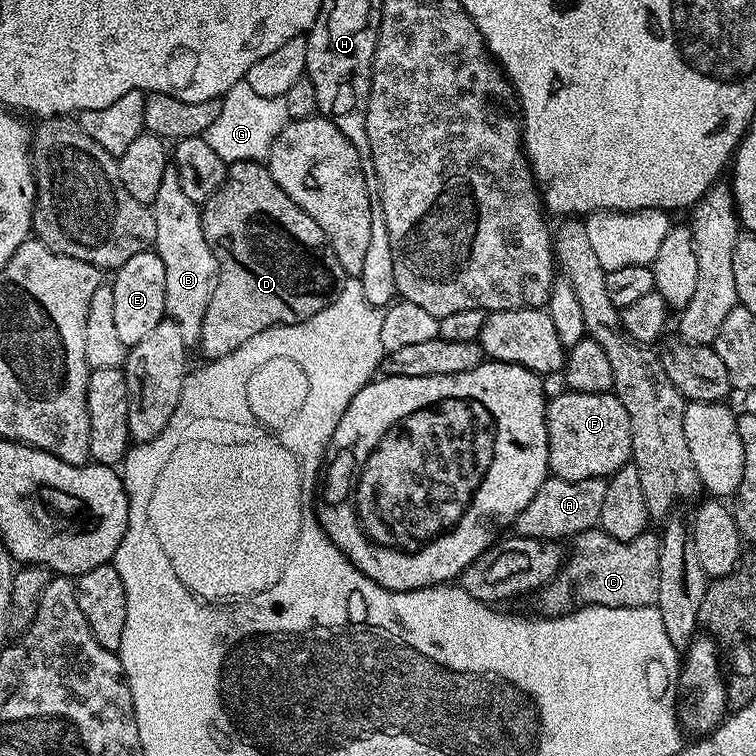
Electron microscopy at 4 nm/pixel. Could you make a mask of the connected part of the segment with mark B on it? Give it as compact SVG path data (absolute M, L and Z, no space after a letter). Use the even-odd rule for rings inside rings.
M175 170L165 172L162 186L158 186L156 199L150 205L156 223L156 242L154 250L158 258L162 258L162 266L166 266L166 286L164 287L164 311L167 319L173 320L182 330L182 338L189 346L195 345L200 338L202 318L206 318L206 306L210 306L210 298L214 298L214 286L218 282L218 266L210 246L206 242L206 234L202 234L200 225L201 205L194 203L180 185Z

